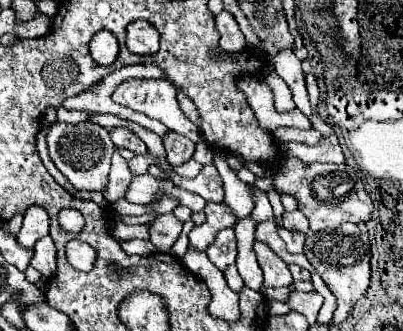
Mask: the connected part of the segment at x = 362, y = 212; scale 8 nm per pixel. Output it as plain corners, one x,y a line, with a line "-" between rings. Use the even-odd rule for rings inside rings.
287,158
287,162
273,176
273,184
277,192
291,194
299,210
309,218
311,232
319,232
323,228
335,228
343,222
361,224
371,218
373,202
365,192
365,186
357,172
347,164
319,164
319,162
301,162
299,158

